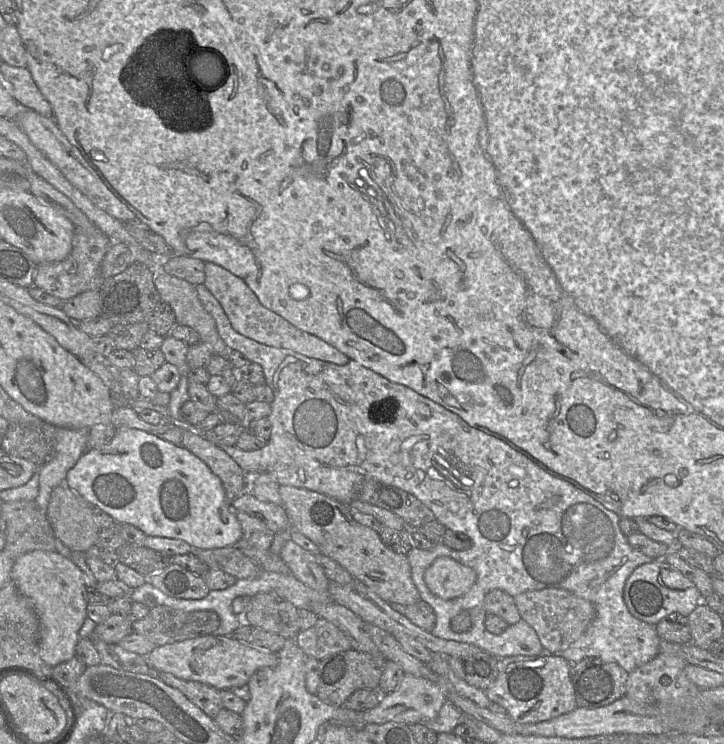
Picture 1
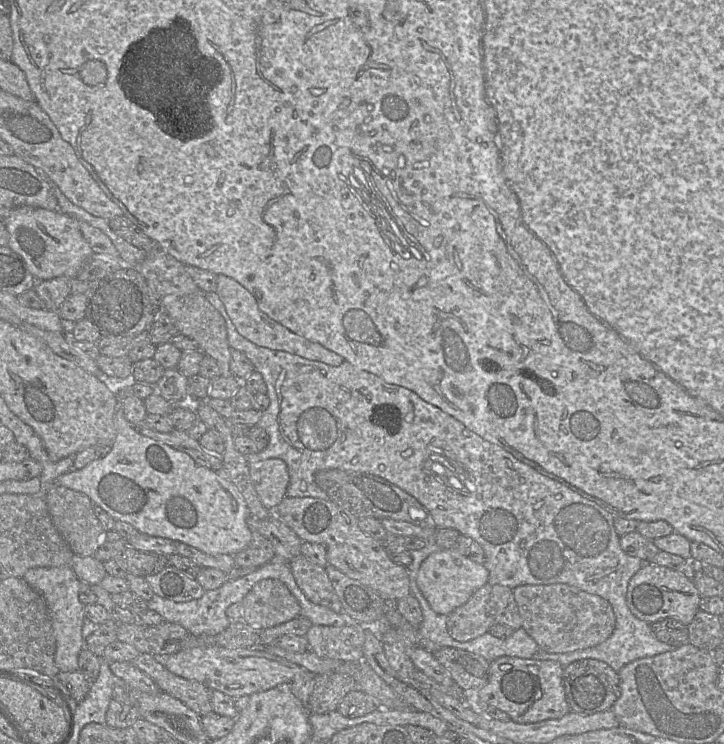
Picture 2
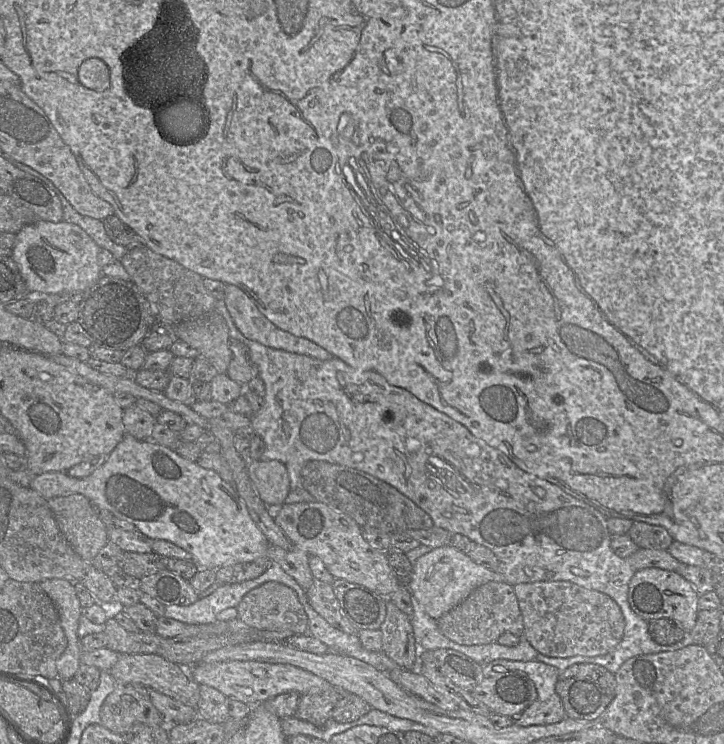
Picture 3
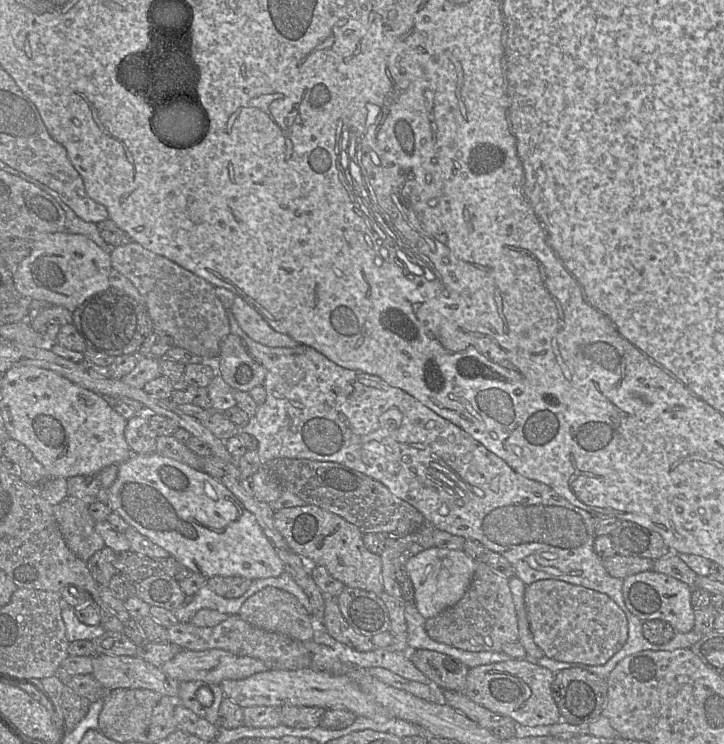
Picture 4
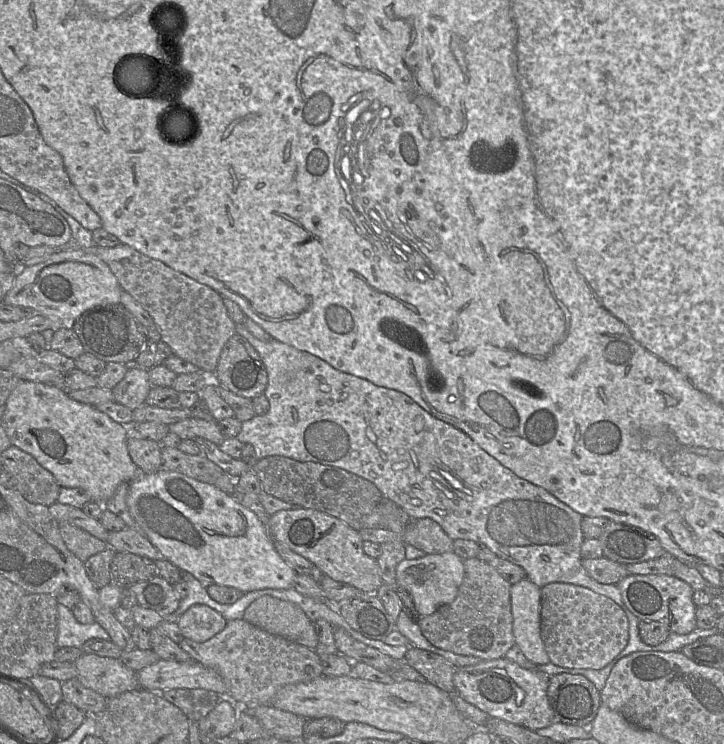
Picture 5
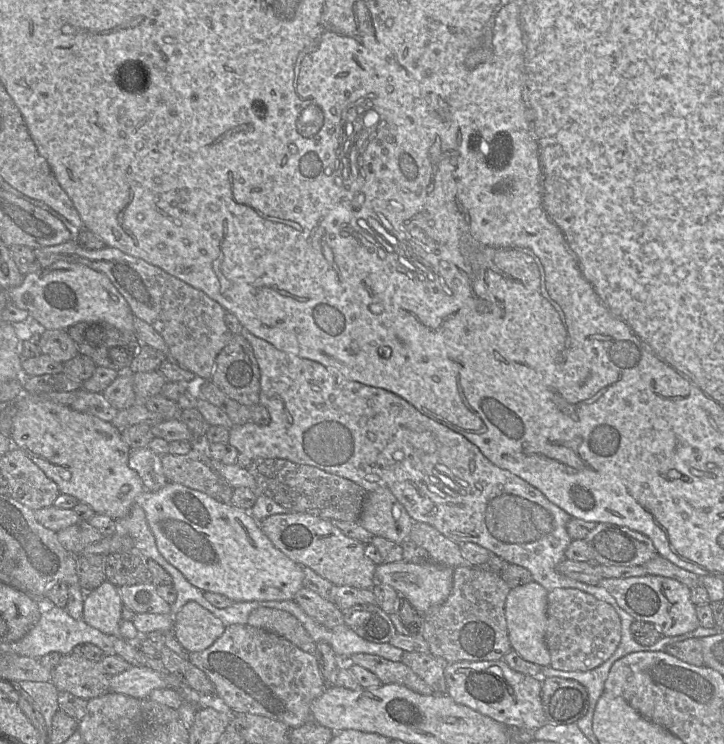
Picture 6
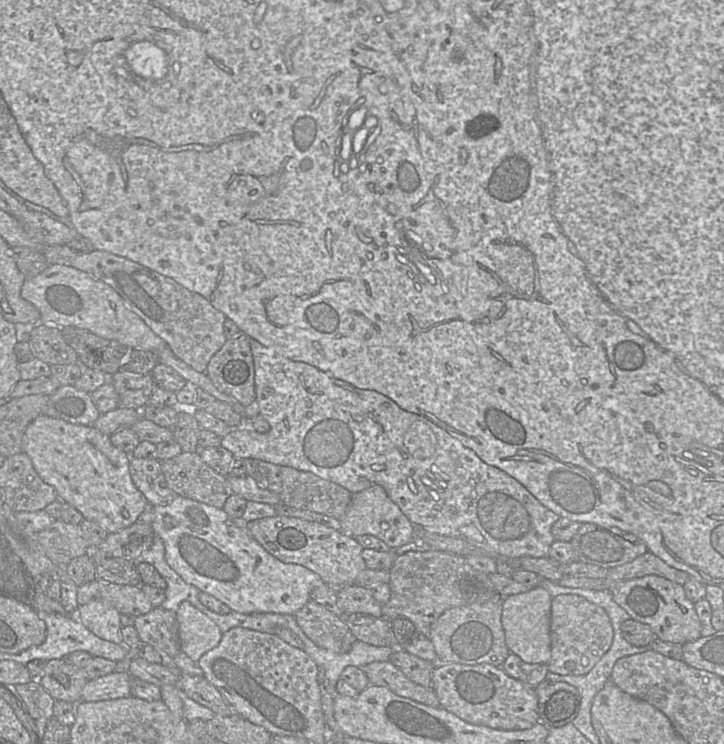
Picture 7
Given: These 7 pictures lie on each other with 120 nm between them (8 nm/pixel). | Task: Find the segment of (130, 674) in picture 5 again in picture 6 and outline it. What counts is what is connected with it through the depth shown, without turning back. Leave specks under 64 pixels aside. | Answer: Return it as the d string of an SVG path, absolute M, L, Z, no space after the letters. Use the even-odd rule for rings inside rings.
M72 653L62 655L51 674L51 681L58 691L70 692L85 700L109 692L110 676L103 671L100 662Z

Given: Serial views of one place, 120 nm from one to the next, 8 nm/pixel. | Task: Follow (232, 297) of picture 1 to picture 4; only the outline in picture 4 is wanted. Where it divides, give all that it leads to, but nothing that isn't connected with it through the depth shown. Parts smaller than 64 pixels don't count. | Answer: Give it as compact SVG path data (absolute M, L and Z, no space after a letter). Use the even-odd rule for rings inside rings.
M235 296L230 311L242 331L258 343L270 347L303 345L289 335L274 330L264 317L240 296Z

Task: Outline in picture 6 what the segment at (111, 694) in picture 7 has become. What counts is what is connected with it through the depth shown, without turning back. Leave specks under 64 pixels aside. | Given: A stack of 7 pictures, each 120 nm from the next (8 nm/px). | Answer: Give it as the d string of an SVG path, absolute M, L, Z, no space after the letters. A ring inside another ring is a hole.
M132 666L124 672L109 677L109 692L137 699L148 698L154 689L169 688L164 676L146 666Z

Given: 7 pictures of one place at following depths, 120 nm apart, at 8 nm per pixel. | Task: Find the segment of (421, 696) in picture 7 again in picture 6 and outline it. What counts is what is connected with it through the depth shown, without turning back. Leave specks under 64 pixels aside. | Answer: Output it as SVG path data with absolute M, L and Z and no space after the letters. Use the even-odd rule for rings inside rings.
M355 654L348 664L355 664L377 676L380 683L398 684L420 695L428 696L433 690L402 662L392 662L372 654Z

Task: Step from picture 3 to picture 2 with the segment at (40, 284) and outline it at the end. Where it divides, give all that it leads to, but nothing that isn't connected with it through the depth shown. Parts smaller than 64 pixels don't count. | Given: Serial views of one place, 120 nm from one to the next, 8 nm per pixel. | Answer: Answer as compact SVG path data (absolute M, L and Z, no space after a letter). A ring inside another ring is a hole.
M23 206L14 209L3 221L9 233L8 246L24 259L37 281L59 276L74 278L94 254L82 235L79 221L58 209Z

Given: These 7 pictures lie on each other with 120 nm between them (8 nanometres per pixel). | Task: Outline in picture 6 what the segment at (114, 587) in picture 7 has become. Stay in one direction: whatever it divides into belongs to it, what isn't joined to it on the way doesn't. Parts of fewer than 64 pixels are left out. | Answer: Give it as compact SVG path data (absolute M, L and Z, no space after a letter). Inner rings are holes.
M154 583L136 584L118 588L122 604L137 613L170 614L171 605L158 593Z

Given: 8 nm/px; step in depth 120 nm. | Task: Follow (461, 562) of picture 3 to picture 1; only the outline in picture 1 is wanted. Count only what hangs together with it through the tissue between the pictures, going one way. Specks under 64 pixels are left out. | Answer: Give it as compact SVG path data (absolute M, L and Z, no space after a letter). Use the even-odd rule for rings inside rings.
M446 556L435 559L424 573L429 590L443 600L463 596L476 579L476 572L472 568Z

